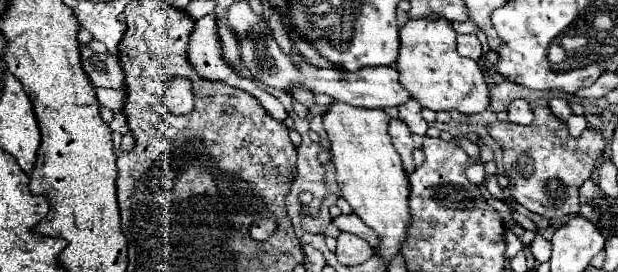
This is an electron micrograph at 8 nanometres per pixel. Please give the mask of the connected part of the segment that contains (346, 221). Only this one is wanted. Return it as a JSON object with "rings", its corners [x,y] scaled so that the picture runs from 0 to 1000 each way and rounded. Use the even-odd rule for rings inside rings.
{"rings":[[[549,790],[545,805],[539,805],[539,827],[542,835],[549,835],[552,849],[568,849],[568,857],[574,857],[574,864],[581,864],[584,879],[591,879],[604,915],[610,915],[613,908],[613,864],[600,842],[600,835],[594,835],[591,820],[584,820],[584,805],[578,798],[578,790]]]}

